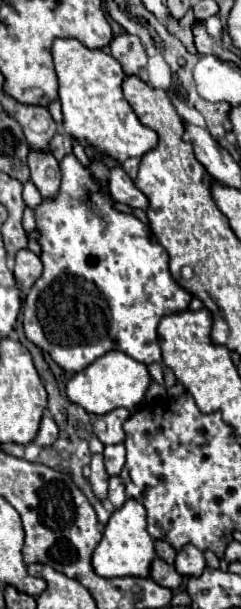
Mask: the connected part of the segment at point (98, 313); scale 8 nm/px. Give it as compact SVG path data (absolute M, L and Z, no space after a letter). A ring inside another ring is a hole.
M68 154L60 162L60 172L62 184L56 198L44 198L34 208L44 272L24 300L26 338L48 352L66 372L80 372L110 350L120 350L142 364L162 362L156 332L158 322L168 314L184 312L192 294L170 276L168 252L160 244L150 242L148 226L136 216L122 214L114 208L108 190L108 166L104 162L92 160L90 166L82 166L74 154Z

